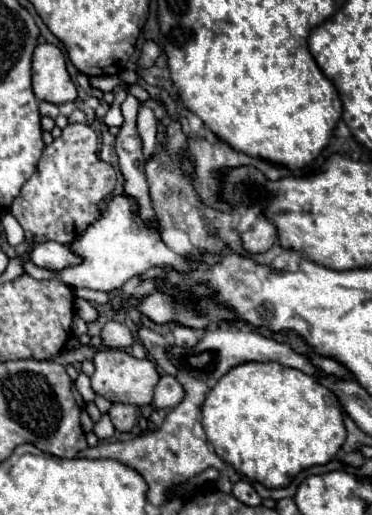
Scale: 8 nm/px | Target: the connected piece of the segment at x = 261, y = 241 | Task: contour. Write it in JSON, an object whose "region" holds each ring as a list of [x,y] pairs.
{"region":[[[259,217],[249,231],[241,235],[241,243],[247,253],[265,253],[277,241],[277,231],[265,217]]]}

